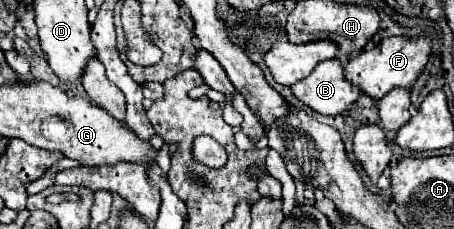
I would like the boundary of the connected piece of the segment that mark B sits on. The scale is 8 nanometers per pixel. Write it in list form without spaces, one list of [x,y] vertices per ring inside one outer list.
[[[337,58],[323,60],[301,82],[291,86],[295,96],[319,114],[347,114],[351,104],[359,100],[361,90],[345,80],[343,64]]]

